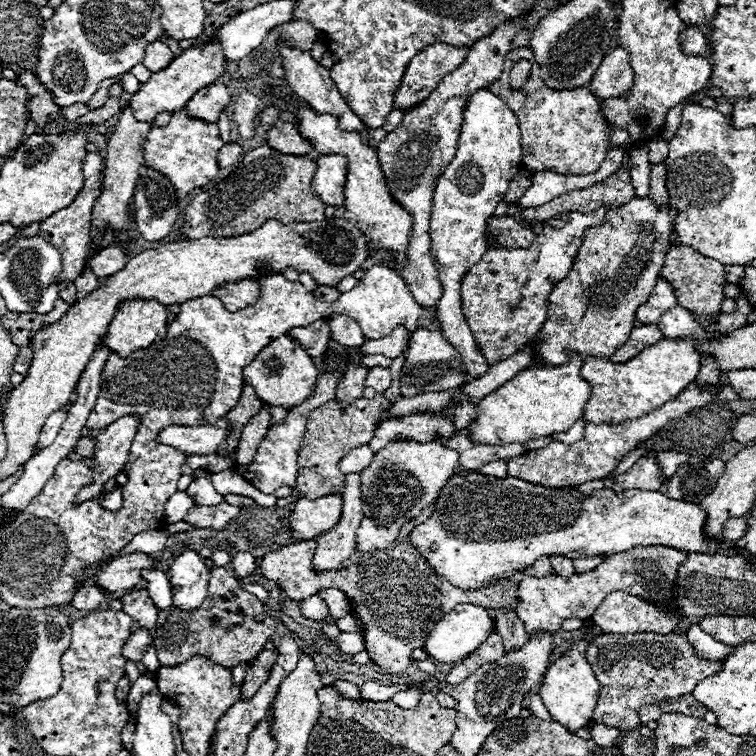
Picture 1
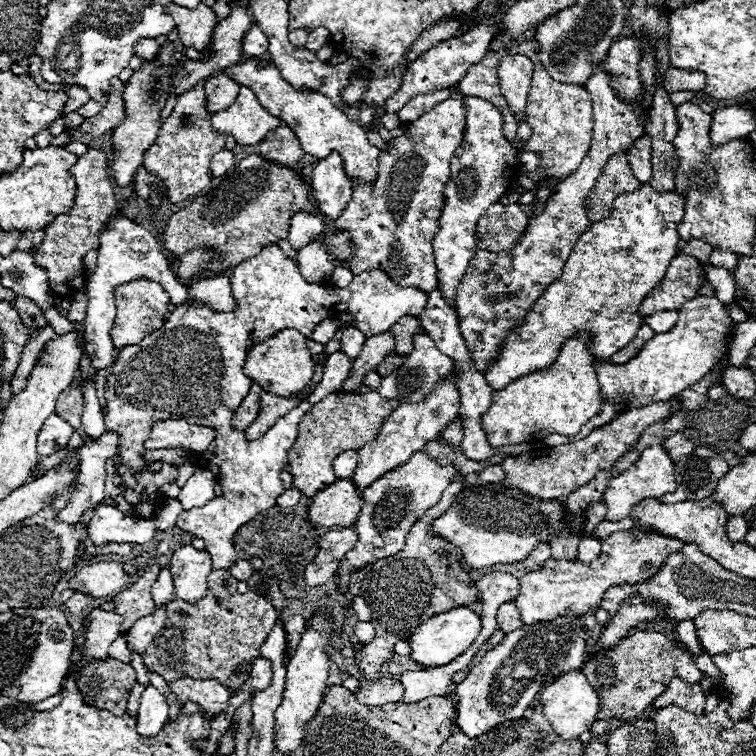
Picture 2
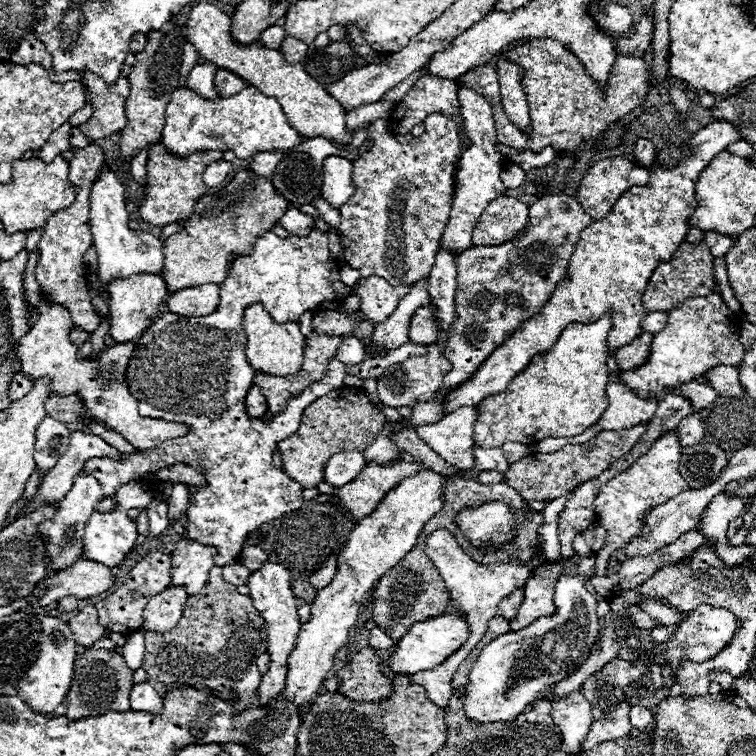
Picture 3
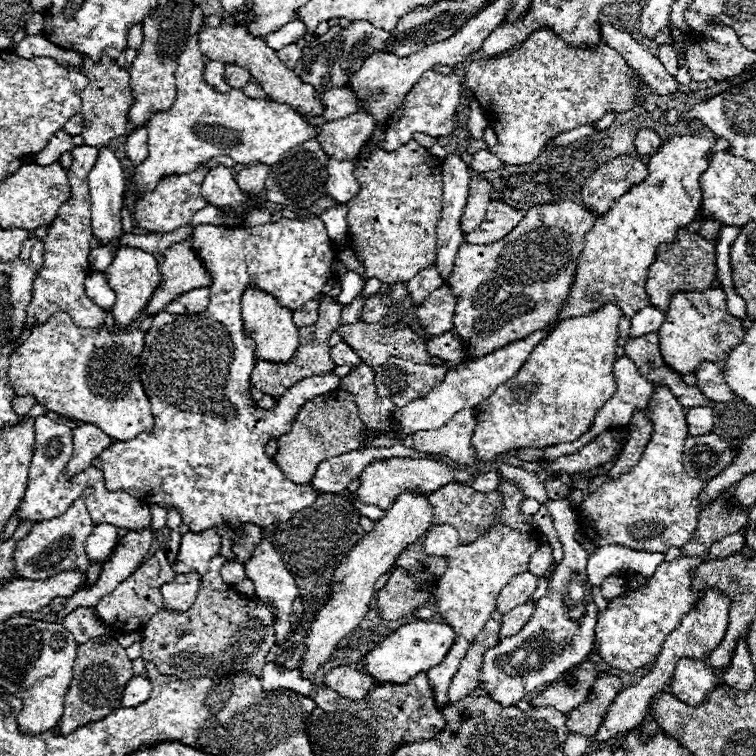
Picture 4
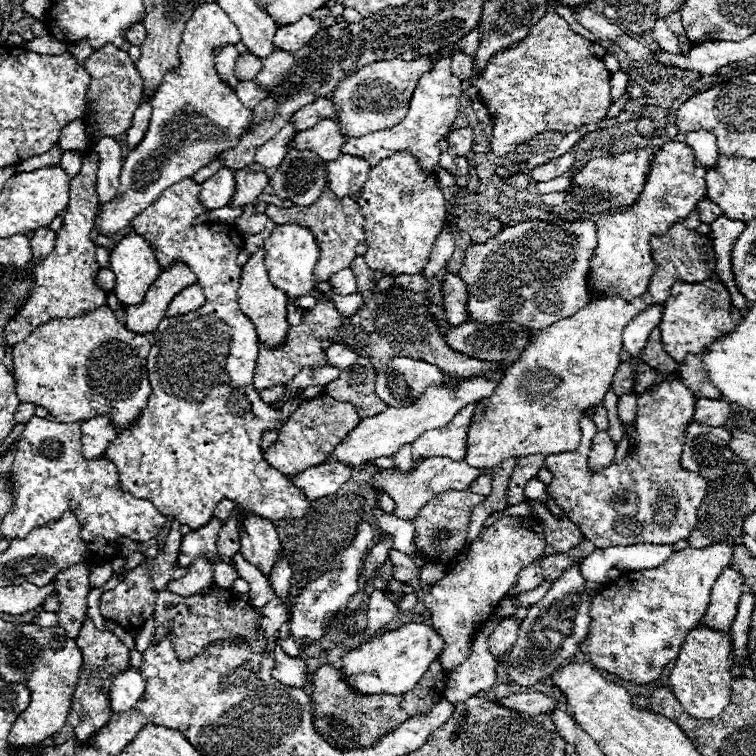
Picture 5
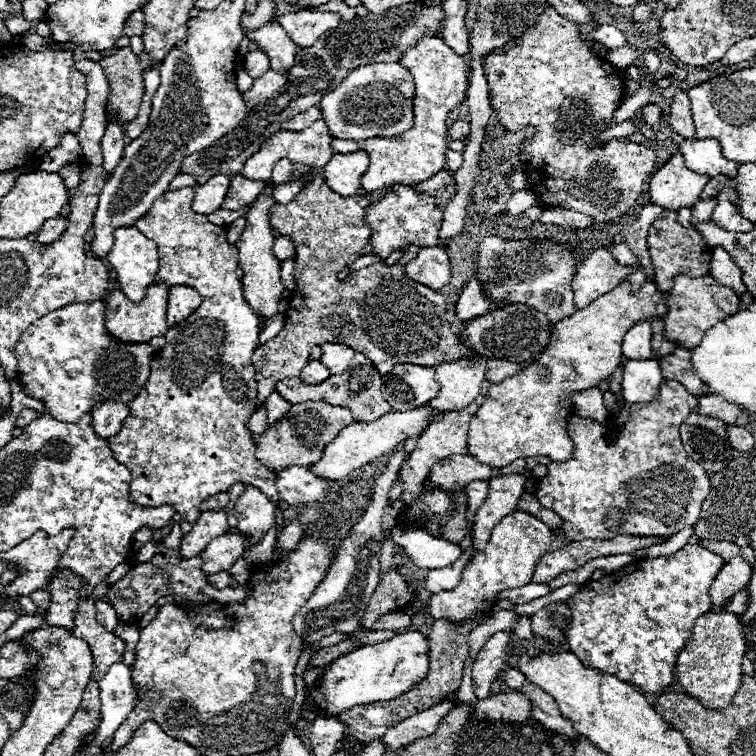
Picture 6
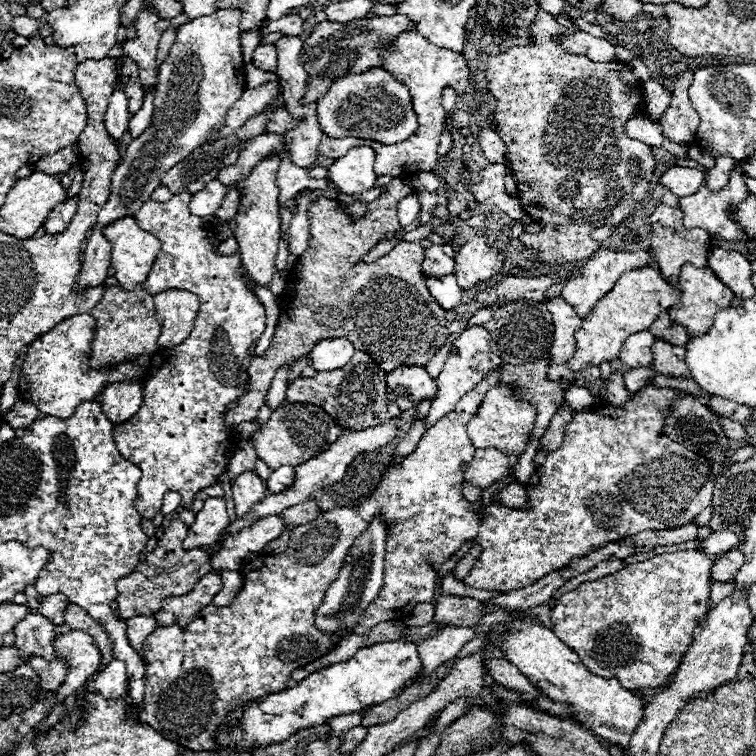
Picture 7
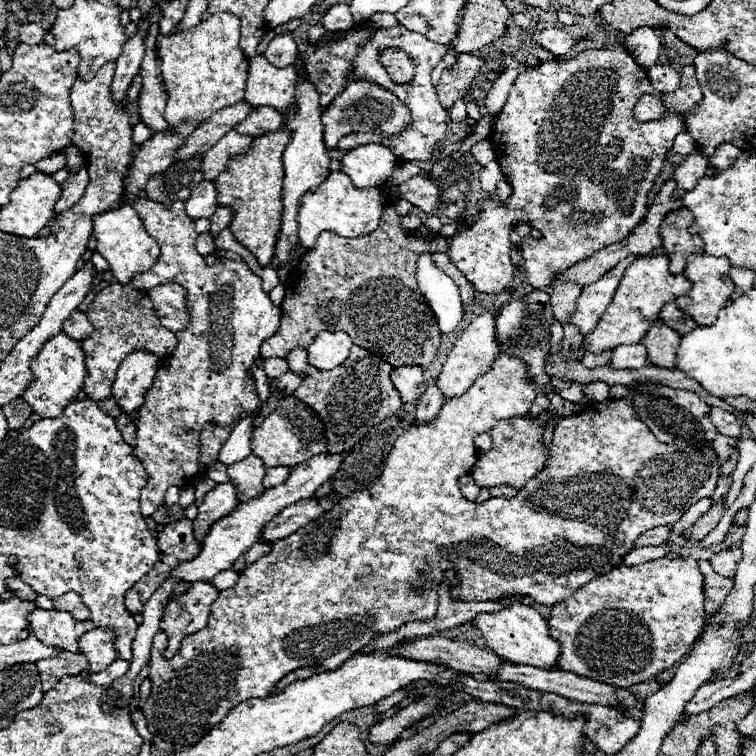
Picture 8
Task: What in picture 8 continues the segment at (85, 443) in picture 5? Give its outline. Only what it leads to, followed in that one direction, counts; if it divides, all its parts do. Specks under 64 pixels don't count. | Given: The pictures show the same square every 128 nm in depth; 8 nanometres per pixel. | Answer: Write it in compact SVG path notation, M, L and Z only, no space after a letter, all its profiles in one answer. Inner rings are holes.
M134 352L120 364L116 382L112 386L112 398L124 414L132 414L142 406L156 370L158 356L148 352Z

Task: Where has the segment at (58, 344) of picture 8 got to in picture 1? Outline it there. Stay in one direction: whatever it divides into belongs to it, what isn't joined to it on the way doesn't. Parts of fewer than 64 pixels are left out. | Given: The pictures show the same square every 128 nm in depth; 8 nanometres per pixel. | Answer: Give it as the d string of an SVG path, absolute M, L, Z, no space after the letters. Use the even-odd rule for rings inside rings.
M220 418L214 426L168 426L160 432L160 442L188 454L214 454L230 434L230 424Z

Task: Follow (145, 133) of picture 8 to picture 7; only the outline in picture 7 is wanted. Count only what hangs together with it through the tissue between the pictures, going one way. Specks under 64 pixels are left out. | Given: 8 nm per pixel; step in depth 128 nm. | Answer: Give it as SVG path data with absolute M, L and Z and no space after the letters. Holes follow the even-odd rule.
M146 92L144 96L144 104L142 108L130 118L130 124L128 124L128 132L132 138L138 138L148 126L150 126L150 120L152 120L152 110L154 110L154 104L152 104L152 96L154 92Z

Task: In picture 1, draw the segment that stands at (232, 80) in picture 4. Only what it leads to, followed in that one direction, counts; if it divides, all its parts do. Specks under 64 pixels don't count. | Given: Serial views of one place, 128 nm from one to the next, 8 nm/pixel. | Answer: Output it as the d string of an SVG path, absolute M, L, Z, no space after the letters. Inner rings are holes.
M210 84L190 98L190 102L186 104L186 112L190 112L190 116L198 120L206 120L206 124L218 122L218 114L228 104L228 100L230 92L226 86Z

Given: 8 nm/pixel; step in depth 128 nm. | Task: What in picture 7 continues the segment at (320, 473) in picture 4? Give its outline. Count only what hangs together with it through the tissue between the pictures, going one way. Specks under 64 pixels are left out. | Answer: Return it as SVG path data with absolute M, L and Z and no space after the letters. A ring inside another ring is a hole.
M284 466L284 468L278 468L278 470L274 470L272 474L270 474L270 478L268 478L268 490L274 494L278 494L278 492L284 492L286 488L290 488L292 484L294 484L294 476L296 476L296 472L294 472L294 468L292 466Z

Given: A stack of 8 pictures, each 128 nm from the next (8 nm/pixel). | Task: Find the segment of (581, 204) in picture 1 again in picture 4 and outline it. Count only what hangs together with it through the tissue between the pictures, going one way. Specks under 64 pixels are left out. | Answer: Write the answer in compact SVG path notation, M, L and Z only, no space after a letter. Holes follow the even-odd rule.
M618 156L598 166L582 184L581 200L592 214L606 214L614 200L648 178L646 164L632 156Z

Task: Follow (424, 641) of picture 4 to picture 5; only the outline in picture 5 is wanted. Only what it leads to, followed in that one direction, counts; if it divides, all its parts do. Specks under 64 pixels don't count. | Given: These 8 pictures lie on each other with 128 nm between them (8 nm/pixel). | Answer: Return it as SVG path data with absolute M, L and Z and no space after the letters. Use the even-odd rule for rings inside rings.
M404 624L392 632L386 632L360 648L346 652L342 658L342 672L348 676L352 690L360 694L400 694L412 690L428 666L440 658L444 648L442 636L426 624Z

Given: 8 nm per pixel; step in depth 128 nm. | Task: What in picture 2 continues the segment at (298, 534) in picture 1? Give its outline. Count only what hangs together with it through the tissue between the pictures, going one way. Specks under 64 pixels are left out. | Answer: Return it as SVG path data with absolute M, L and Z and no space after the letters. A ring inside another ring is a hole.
M338 480L320 490L308 504L308 518L318 528L350 526L362 508L362 498L350 480Z

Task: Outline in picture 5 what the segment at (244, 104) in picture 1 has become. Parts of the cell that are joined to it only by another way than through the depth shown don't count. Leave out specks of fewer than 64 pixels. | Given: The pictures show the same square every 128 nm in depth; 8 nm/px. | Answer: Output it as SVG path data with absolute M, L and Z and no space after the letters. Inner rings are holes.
M206 2L194 10L178 50L180 66L166 74L158 88L158 96L152 98L148 132L124 158L118 194L96 218L100 234L114 236L128 226L136 214L158 200L168 186L194 176L202 166L212 162L218 152L238 144L240 136L252 122L252 110L246 108L236 92L218 78L214 68L214 48L236 42L240 42L240 32L216 2ZM290 118L288 124L280 132L274 134L274 138L270 138L266 144L262 144L262 148L258 148L258 152L254 156L256 158L254 164L260 164L264 168L276 168L284 160L296 132L298 130L294 126L294 120Z

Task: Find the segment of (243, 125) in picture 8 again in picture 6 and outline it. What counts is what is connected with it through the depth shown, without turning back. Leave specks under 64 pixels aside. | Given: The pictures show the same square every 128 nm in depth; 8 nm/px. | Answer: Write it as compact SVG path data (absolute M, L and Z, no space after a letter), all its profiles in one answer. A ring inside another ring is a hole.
M312 106L312 108L308 108L306 112L302 112L302 114L294 116L292 120L284 122L282 128L284 128L284 130L304 130L304 128L308 128L310 124L314 124L314 122L320 120L320 118L322 118L320 108L318 108L318 106Z

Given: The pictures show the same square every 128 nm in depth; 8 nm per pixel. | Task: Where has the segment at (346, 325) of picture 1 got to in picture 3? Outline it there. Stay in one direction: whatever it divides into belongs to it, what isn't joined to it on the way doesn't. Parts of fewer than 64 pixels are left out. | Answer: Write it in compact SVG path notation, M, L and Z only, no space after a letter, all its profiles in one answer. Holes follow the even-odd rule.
M346 336L342 338L338 350L336 350L336 358L340 362L344 362L346 366L356 366L360 364L364 358L366 358L366 352L364 352L364 342L356 336Z

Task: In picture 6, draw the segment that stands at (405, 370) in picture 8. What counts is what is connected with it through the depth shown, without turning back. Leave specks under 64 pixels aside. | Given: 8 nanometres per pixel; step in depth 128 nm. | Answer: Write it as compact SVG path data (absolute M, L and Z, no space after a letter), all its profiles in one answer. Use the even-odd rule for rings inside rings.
M396 364L390 374L382 376L382 396L394 410L410 410L422 406L436 398L440 386L434 380L432 366L416 366L416 364Z

